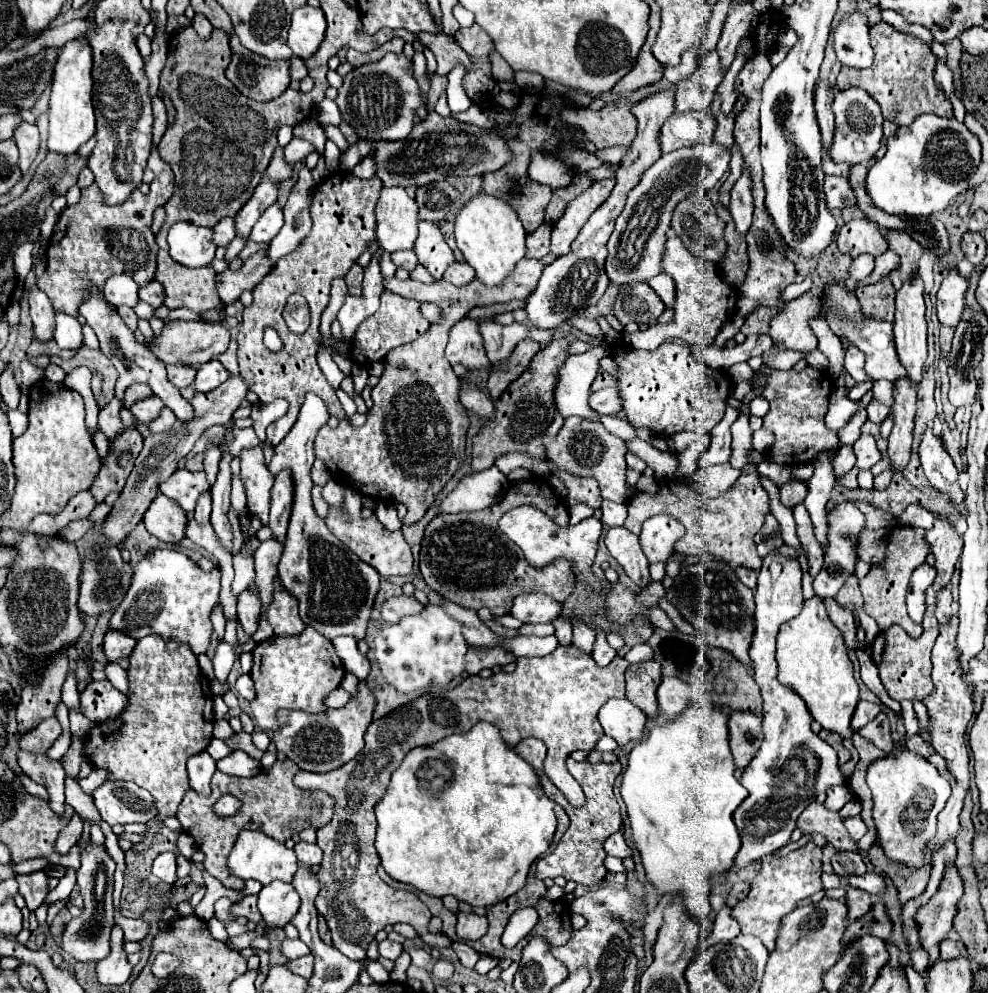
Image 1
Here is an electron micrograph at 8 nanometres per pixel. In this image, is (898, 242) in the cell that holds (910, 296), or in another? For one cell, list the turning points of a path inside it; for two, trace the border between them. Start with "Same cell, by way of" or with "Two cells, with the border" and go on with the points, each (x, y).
Two cells, with the border (896, 290), (901, 289), (902, 283), (907, 278), (910, 278), (910, 275), (913, 275), (914, 273), (918, 272)

